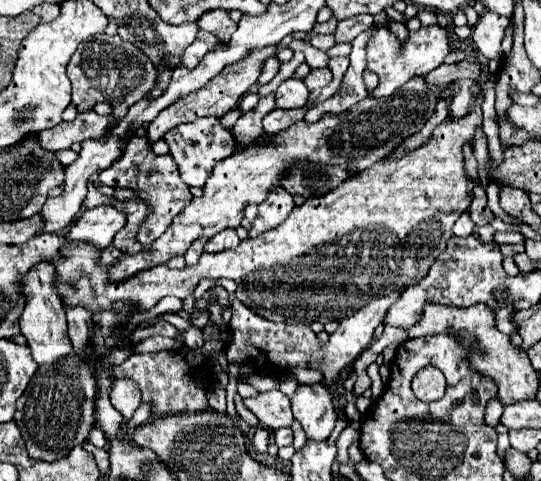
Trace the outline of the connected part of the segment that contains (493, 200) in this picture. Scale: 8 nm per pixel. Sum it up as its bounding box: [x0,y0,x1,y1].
[485,182,520,227]

